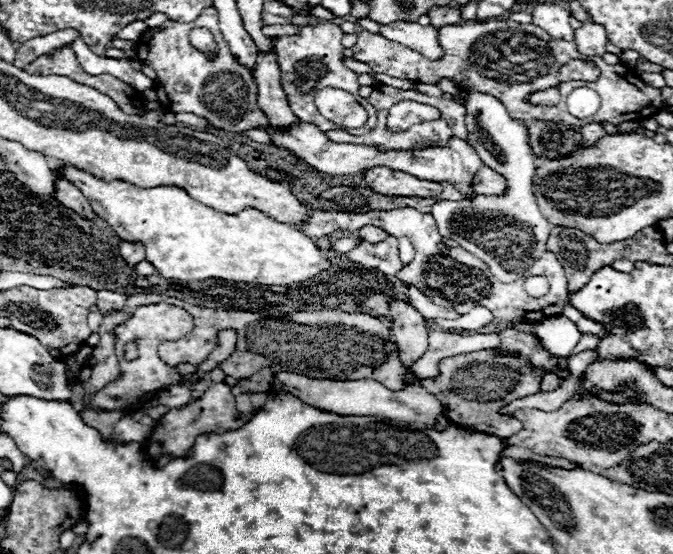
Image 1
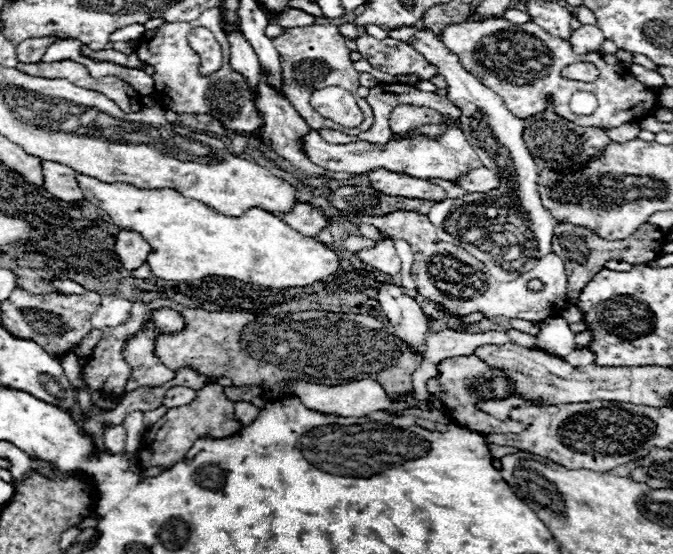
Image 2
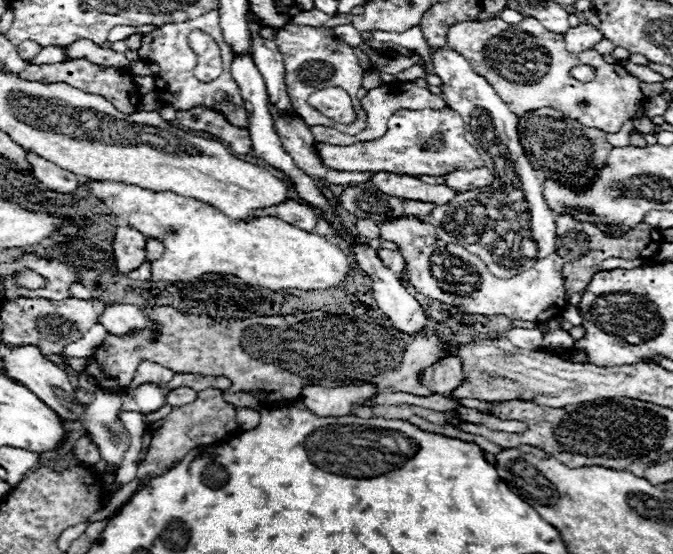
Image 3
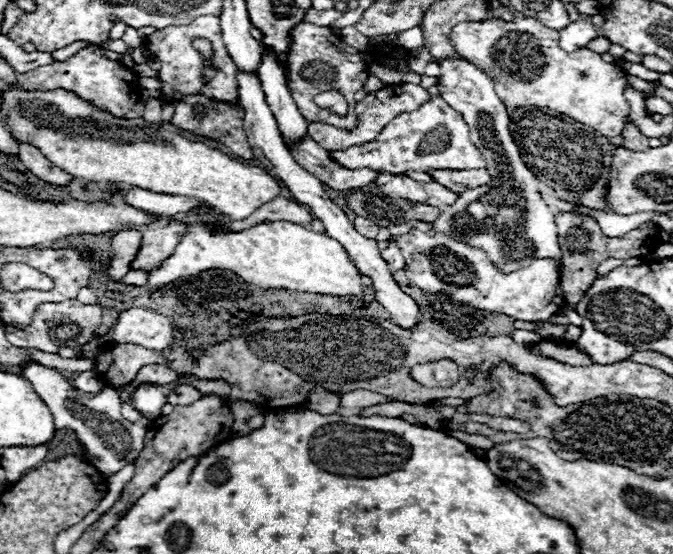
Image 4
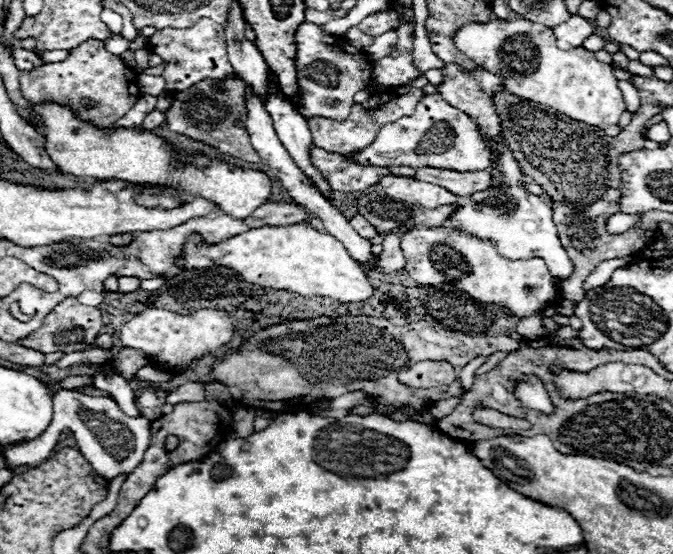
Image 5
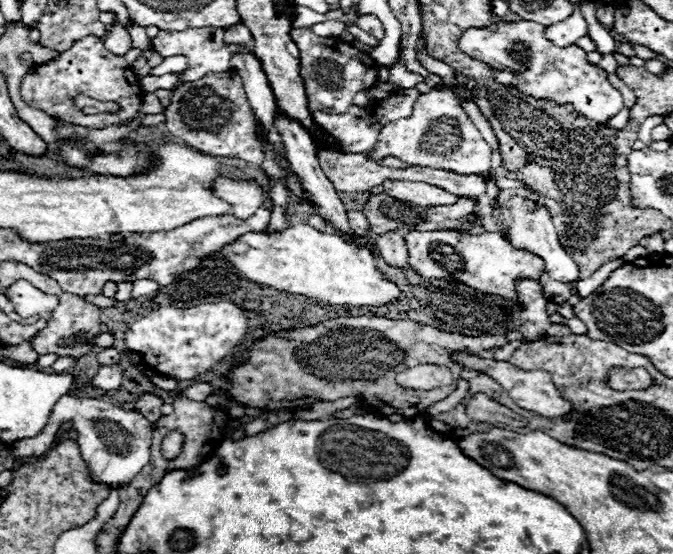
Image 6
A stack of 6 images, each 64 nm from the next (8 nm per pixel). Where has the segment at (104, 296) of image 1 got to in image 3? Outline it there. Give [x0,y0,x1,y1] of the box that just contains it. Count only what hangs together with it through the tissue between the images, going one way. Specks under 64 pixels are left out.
[98,304,148,334]

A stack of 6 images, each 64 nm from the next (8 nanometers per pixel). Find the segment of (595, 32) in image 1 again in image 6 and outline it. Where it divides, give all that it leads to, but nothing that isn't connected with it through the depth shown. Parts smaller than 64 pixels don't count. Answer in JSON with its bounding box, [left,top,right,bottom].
[546,6,588,48]

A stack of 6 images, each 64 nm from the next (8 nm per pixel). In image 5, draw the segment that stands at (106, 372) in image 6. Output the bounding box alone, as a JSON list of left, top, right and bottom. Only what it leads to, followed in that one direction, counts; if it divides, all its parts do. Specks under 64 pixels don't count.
[94,368,140,416]

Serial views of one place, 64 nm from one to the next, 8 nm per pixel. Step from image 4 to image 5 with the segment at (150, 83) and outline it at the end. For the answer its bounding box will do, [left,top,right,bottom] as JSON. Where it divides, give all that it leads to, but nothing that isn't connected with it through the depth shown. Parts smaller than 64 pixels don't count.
[136,74,166,97]

